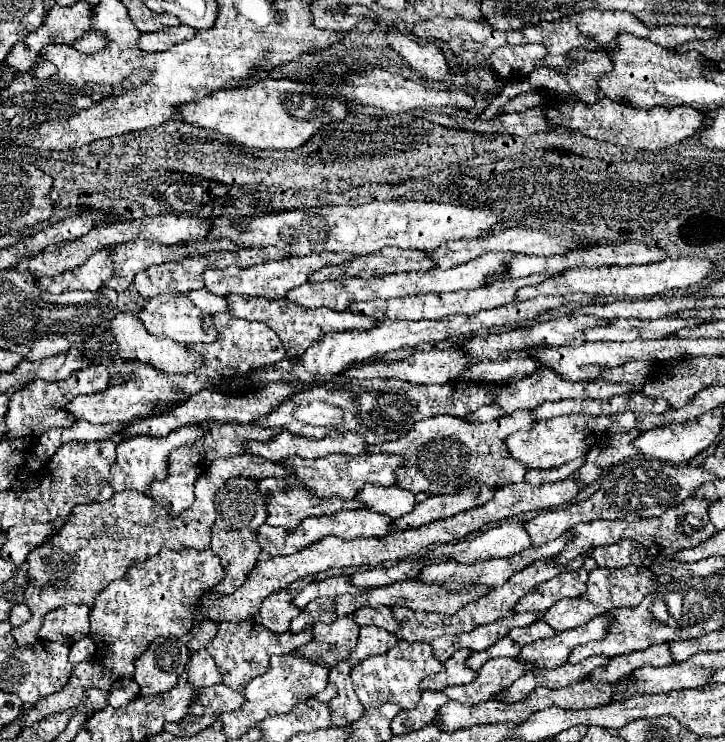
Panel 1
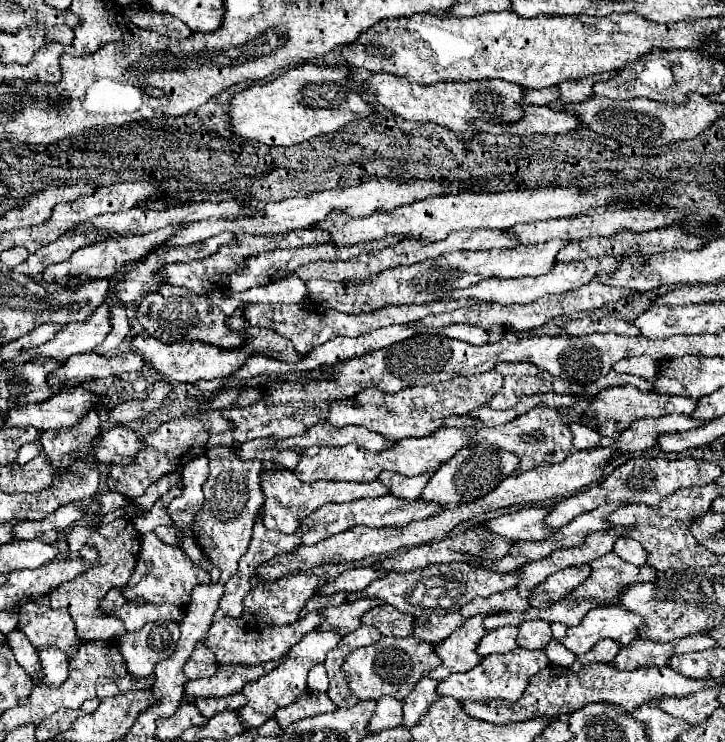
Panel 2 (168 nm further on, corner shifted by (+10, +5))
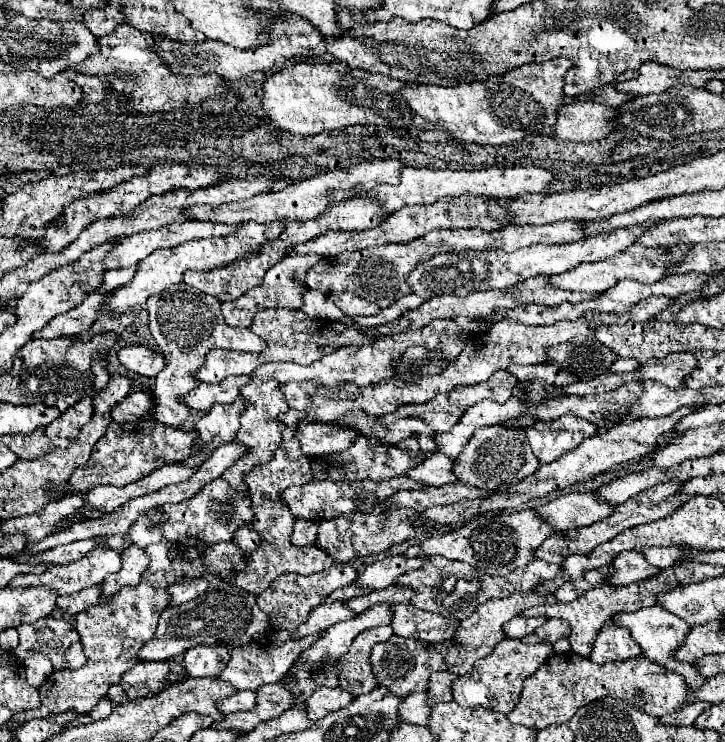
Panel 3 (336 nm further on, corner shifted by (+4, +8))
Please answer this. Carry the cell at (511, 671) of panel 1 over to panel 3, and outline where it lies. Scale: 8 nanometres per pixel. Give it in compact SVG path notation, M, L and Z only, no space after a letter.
M503 639L501 643L495 645L495 651L475 663L475 667L457 677L453 683L453 699L461 707L483 707L499 713L509 713L521 695L523 681L531 677L545 661L547 657L553 655L551 645L525 645L515 639Z

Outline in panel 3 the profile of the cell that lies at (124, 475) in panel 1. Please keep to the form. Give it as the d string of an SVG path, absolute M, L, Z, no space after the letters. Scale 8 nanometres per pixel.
M239 397L231 405L215 405L207 415L203 415L195 431L199 431L199 443L197 445L197 455L191 457L187 463L193 467L195 463L203 463L205 457L211 455L211 451L223 443L231 443L239 431L239 417L247 409L247 401Z

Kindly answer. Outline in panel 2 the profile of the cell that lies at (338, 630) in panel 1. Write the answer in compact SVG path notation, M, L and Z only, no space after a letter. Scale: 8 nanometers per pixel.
M363 598L363 600L355 600L353 604L325 608L325 610L321 610L325 620L317 630L335 630L337 634L345 636L345 634L357 630L361 626L361 614L365 614L365 610L371 610L377 604L381 604L381 602L377 602L377 598L373 598L373 600Z

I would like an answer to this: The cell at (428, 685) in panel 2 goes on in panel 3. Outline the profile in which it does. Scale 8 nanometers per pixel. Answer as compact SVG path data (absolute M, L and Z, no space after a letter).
M439 671L431 675L431 683L429 683L429 703L441 703L441 701L453 701L451 695L451 685L455 681L455 675L449 671Z

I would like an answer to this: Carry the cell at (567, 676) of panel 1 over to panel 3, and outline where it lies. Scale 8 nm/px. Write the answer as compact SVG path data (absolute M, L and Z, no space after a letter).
M609 617L603 629L599 631L599 637L595 641L595 647L591 651L593 663L615 663L615 661L627 661L641 655L641 647L631 639L629 631L625 627L615 625L615 621Z

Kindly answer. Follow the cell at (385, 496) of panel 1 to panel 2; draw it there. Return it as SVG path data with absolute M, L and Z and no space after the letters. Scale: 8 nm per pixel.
M381 472L377 478L383 486L389 488L389 494L393 494L395 498L399 498L401 502L415 502L421 496L421 490L425 488L429 474L419 474L419 476L401 476L401 474L393 474L393 472Z

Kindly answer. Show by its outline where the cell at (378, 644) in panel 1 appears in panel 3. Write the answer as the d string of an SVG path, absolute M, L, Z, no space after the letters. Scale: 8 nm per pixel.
M375 627L371 631L363 631L355 637L355 643L349 649L349 655L343 655L339 659L339 667L341 667L341 681L339 685L347 691L351 691L353 695L363 695L373 691L379 681L373 675L371 669L371 649L375 643L383 643L393 635L393 629L387 627Z

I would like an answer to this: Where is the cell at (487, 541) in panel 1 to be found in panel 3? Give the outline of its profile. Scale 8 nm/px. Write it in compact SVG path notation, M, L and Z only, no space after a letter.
M597 491L569 493L537 507L539 515L543 515L543 519L547 517L551 527L555 527L557 531L587 527L591 523L597 523L609 517L613 509L615 507L607 503Z

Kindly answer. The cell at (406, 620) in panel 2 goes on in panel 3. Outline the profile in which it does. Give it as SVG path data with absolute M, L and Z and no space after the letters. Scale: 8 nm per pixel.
M411 603L393 605L393 611L395 611L395 621L391 621L393 633L405 639L415 639L423 643L445 643L455 637L455 631L459 627L459 619L429 613L417 609Z

